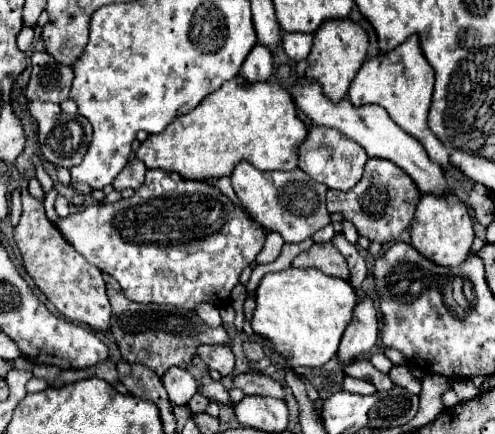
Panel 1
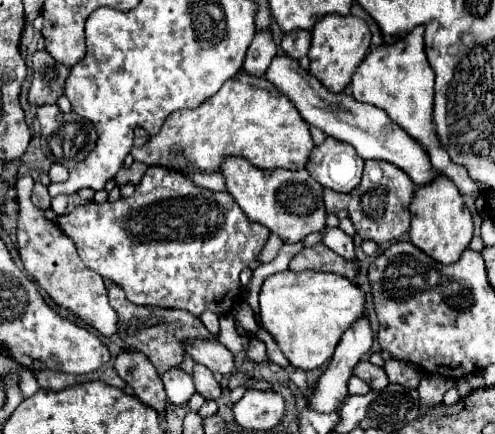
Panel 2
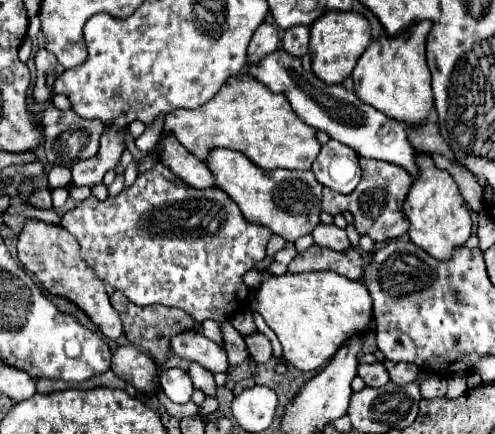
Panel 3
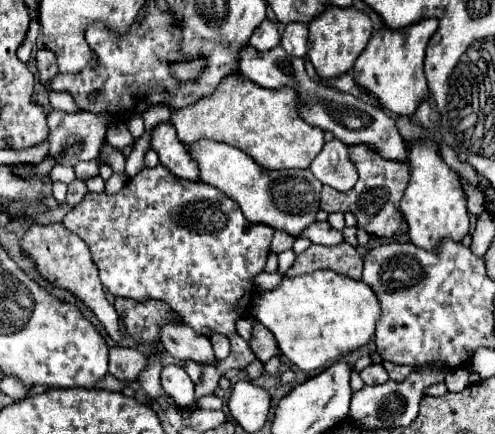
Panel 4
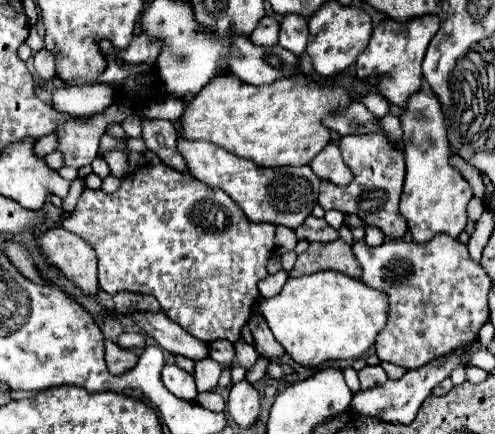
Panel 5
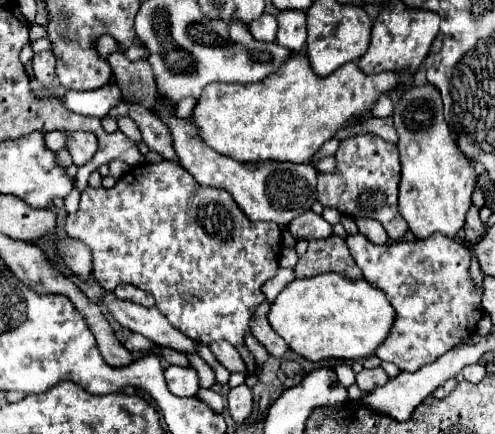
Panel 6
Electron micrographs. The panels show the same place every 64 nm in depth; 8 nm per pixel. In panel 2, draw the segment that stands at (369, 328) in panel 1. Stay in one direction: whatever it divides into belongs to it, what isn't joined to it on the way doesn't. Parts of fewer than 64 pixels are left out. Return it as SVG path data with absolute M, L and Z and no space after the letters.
M368 314L360 316L360 320L356 320L356 324L352 328L348 328L332 356L332 362L328 366L328 370L322 374L322 378L318 380L316 388L314 388L314 394L308 398L310 402L310 408L316 410L316 412L336 412L336 408L340 406L340 402L344 400L344 394L346 392L346 382L348 378L352 376L352 368L360 362L362 354L366 354L370 348L372 348L372 342L374 342L374 332L372 332L372 326L370 326L370 320L368 320Z

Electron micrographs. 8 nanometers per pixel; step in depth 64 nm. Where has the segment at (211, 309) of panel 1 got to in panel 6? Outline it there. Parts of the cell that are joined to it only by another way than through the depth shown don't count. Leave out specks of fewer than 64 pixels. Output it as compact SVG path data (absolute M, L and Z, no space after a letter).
M216 340L210 344L210 350L212 354L216 356L216 360L226 366L230 372L246 372L246 366L244 366L244 360L240 358L238 350L226 342L226 340Z

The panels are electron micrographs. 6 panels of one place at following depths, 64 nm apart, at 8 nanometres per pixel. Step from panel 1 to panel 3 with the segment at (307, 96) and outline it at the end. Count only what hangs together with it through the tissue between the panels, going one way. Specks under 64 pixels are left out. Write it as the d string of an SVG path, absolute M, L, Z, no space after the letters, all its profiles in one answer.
M276 50L274 54L268 54L260 64L248 64L246 70L266 84L272 92L286 94L288 102L296 110L296 114L312 128L326 132L330 138L354 148L358 156L364 158L376 158L384 162L392 162L402 166L406 172L410 172L412 178L418 176L418 164L416 156L418 150L410 144L406 136L406 126L398 120L388 118L384 112L364 104L356 98L354 92L346 90L344 86L328 86L322 80L318 80L312 72L304 72L300 58L288 56L284 50Z

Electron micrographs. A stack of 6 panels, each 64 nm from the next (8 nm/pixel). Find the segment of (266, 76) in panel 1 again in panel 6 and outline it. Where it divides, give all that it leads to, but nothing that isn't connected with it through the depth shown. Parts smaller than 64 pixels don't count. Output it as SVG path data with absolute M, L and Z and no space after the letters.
M262 14L260 18L256 18L252 24L250 24L250 32L256 40L260 42L274 42L276 40L276 30L278 30L278 24L276 24L276 18L270 16L270 14Z

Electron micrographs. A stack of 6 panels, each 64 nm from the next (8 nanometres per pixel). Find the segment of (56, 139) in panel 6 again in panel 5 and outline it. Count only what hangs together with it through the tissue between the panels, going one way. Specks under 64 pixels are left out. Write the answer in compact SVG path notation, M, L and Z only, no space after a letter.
M48 134L46 138L40 138L36 144L34 144L34 154L38 158L44 158L46 154L54 152L56 150L56 136L54 134Z

